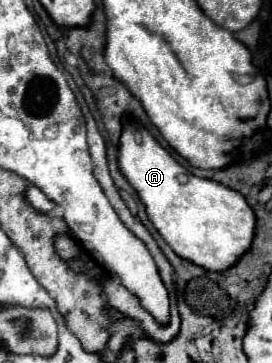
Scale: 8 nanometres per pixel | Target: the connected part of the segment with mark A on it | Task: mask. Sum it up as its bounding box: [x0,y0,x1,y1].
[118,123,254,271]

